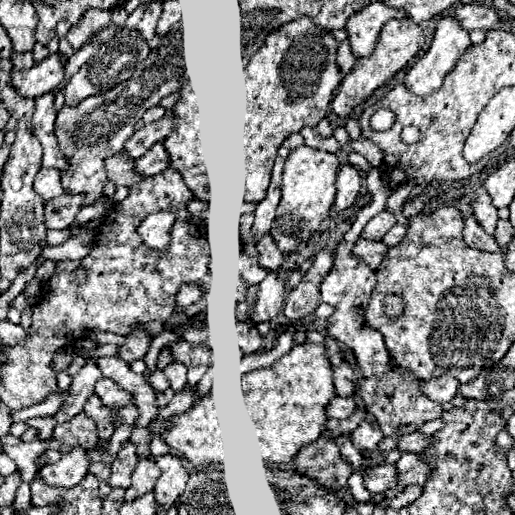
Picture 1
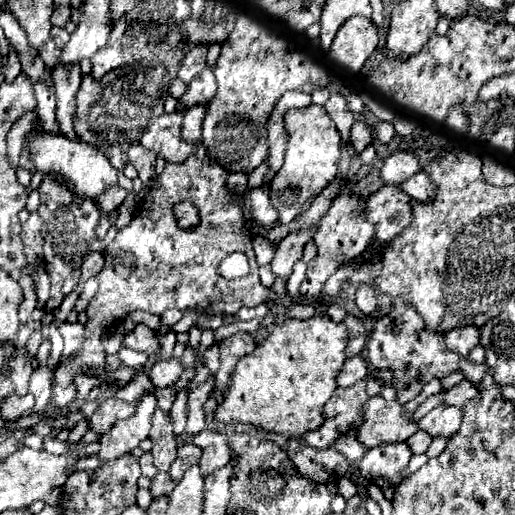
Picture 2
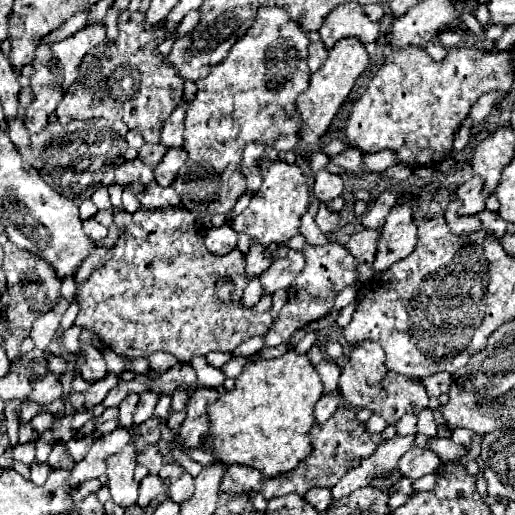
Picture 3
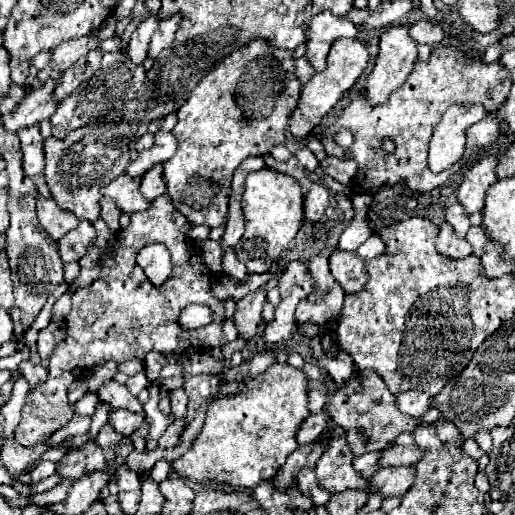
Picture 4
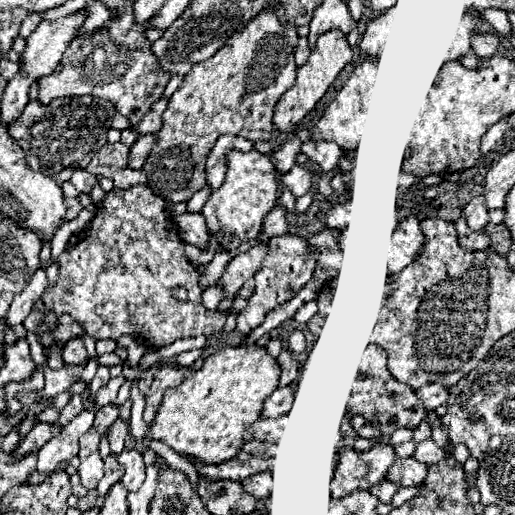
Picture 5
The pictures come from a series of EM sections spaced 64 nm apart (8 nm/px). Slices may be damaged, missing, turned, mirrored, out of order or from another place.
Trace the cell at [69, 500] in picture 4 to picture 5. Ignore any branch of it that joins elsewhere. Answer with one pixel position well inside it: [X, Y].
[62, 449]

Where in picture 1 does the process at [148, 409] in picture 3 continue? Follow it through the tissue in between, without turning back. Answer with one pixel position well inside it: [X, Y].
[108, 391]

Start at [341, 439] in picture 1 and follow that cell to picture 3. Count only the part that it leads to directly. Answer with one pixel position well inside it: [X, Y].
[321, 498]

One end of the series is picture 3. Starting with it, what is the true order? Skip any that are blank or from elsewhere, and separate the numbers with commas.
3, 5, 2, 4, 1

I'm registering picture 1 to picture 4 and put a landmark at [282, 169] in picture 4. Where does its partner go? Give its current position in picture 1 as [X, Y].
[322, 145]

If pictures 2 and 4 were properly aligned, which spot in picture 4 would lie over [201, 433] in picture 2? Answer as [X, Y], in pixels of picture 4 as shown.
[167, 476]

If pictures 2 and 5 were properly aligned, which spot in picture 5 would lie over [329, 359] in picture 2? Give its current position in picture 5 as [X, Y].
[252, 393]

